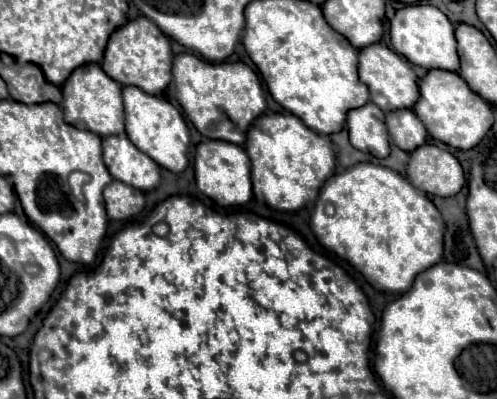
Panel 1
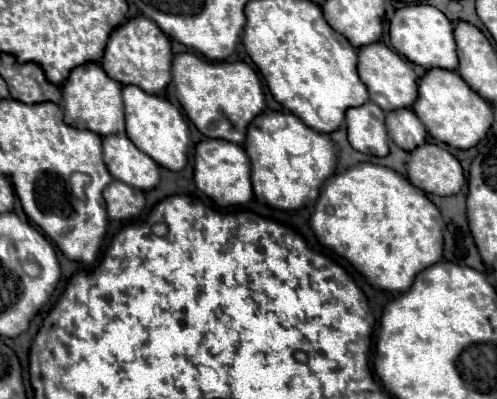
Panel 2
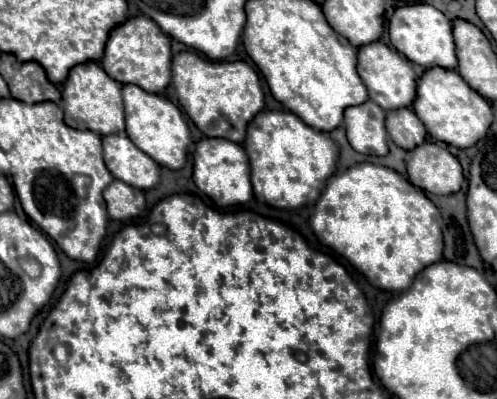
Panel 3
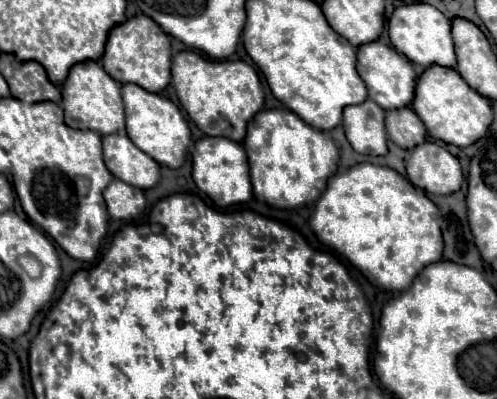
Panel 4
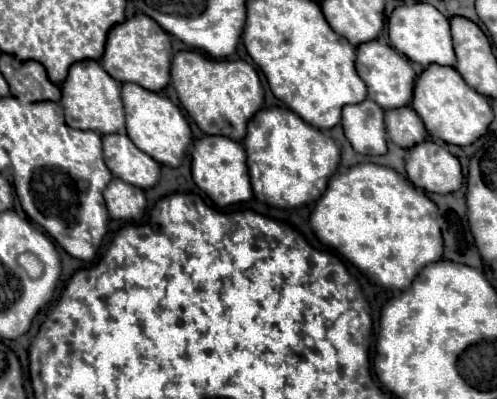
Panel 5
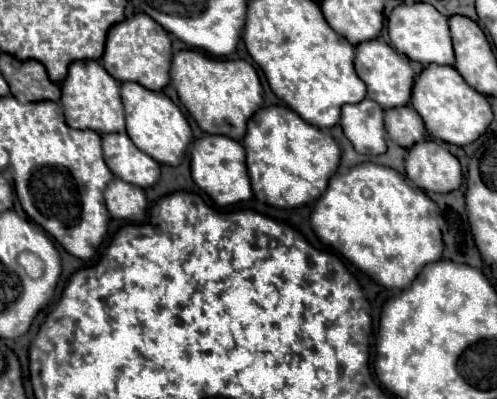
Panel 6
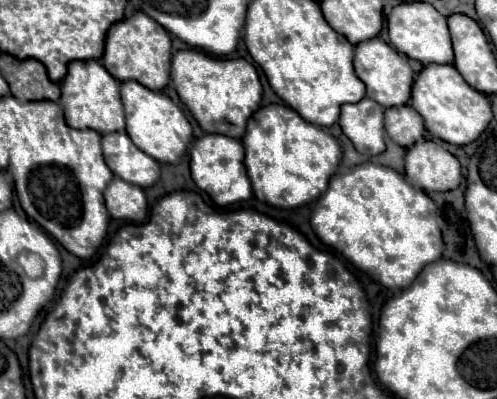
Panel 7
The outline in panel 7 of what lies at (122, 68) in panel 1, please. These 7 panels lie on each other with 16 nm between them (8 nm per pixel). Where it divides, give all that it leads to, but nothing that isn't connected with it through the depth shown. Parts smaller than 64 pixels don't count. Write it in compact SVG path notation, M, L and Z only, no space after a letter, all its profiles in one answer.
M136 12L108 30L102 64L116 80L140 80L146 88L160 90L170 80L170 56L170 34L156 20L144 16L144 12Z

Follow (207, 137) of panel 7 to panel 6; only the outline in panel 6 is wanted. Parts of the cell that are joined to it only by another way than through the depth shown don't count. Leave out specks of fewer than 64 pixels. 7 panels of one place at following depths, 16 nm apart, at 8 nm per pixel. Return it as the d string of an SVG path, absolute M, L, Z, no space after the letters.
M206 134L204 138L194 142L190 170L196 186L204 190L218 206L230 206L236 202L244 202L252 196L252 188L246 164L244 164L244 146L238 140L220 134Z

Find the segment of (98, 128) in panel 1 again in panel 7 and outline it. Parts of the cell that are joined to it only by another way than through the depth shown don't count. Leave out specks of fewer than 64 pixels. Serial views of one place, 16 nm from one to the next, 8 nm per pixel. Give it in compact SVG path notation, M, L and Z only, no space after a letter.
M74 60L72 64L68 64L68 74L62 80L60 88L66 124L70 128L92 128L100 134L124 132L124 106L120 102L120 82L98 60Z

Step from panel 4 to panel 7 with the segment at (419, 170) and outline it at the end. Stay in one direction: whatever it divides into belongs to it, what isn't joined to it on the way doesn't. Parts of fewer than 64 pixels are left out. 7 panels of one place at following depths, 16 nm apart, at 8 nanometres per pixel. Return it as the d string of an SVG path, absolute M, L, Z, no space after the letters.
M432 140L416 142L406 152L406 178L422 190L446 192L460 184L460 162Z

